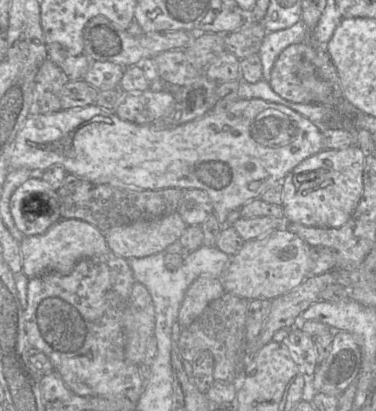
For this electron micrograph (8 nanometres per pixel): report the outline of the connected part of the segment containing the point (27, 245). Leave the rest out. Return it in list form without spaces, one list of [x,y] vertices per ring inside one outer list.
[[[60,219],[44,234],[25,236],[20,242],[22,272],[29,278],[46,272],[68,275],[81,259],[102,255],[109,250],[105,234],[79,219]]]

